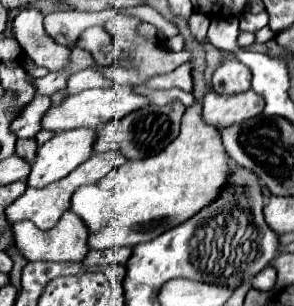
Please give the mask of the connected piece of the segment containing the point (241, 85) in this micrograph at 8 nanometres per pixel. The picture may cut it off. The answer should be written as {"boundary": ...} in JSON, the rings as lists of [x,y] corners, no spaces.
{"boundary":[[[221,58],[211,84],[217,94],[237,94],[251,88],[251,78],[251,70],[237,58]]]}

